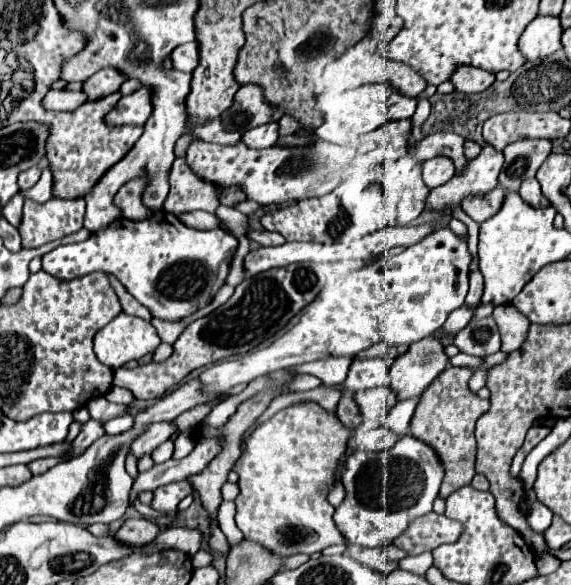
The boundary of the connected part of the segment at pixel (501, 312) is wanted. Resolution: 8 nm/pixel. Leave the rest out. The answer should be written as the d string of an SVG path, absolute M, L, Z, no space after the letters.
M513 304L497 306L493 318L499 324L501 332L501 352L513 352L523 342L523 336L527 336L529 320Z

